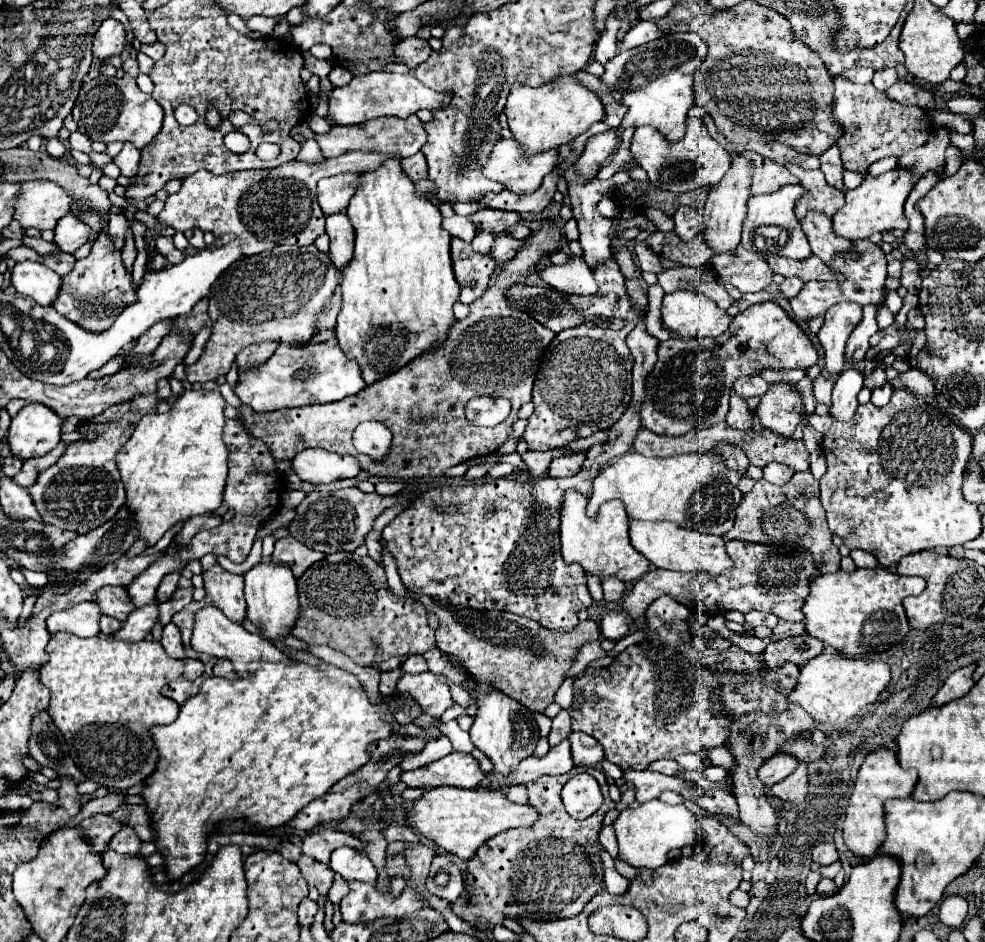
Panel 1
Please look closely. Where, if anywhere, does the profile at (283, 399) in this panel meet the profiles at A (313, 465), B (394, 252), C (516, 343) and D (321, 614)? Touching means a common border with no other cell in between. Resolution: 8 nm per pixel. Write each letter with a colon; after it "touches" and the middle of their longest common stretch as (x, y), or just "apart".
A: apart
B: touches (352, 359)
C: touches (301, 406)
D: apart

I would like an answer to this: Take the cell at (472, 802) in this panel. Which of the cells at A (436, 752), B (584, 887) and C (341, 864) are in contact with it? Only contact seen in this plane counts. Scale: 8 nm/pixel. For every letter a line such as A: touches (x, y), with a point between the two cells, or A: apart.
A: apart
B: touches (510, 828)
C: apart

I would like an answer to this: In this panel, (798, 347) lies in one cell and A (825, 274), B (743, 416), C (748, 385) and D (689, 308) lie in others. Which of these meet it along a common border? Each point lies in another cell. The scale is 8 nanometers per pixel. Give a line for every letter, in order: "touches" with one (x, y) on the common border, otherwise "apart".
A: apart
B: touches (729, 398)
C: touches (742, 376)
D: touches (704, 336)

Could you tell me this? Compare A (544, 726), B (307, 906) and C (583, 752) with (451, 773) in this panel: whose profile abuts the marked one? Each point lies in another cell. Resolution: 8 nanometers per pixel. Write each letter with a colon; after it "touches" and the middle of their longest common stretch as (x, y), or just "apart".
A: apart
B: apart
C: apart

